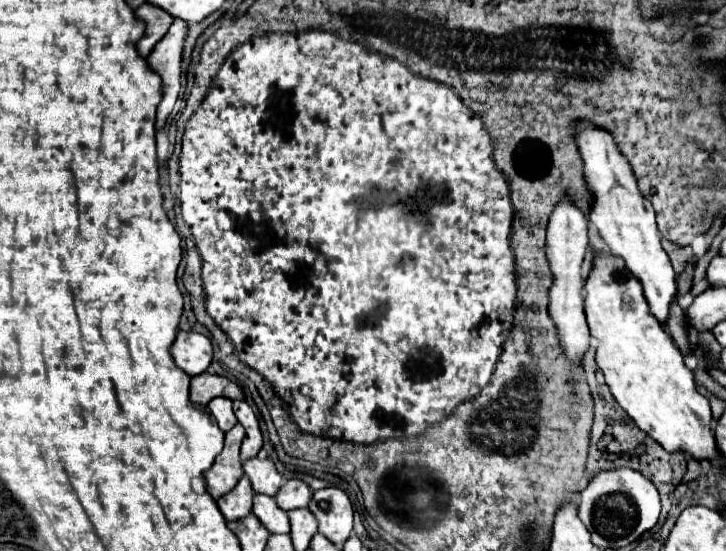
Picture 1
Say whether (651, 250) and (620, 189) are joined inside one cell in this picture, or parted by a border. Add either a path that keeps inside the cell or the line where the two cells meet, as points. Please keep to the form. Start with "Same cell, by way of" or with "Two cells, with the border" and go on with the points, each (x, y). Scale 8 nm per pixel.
Same cell, by way of (652, 246)

